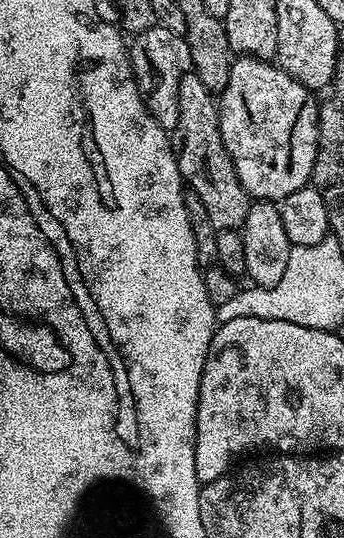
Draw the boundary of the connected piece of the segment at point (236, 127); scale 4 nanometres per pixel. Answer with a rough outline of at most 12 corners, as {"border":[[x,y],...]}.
{"border":[[236,57],[221,140],[253,200],[311,182],[316,95],[276,63]]}

